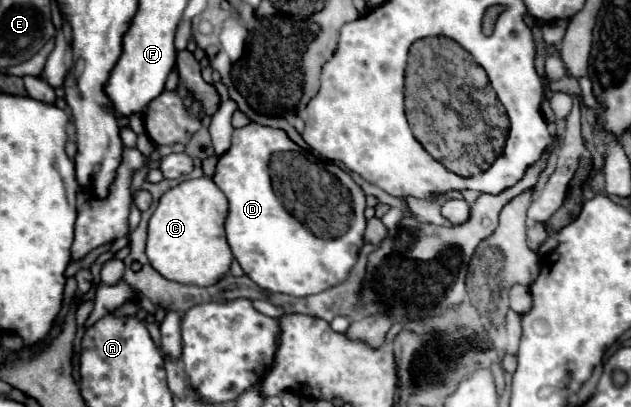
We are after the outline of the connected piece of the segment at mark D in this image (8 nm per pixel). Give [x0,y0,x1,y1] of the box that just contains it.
[212,123,366,297]

